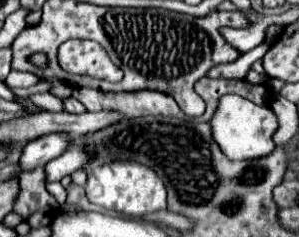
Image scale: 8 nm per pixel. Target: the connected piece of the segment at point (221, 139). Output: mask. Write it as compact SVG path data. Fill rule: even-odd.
M223 95L219 99L219 105L209 121L213 137L223 151L223 155L231 161L245 161L245 159L259 159L273 153L273 133L277 129L277 119L271 107L255 105L253 101L241 97L241 95Z

